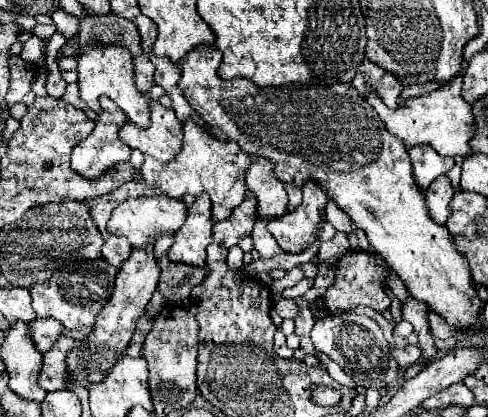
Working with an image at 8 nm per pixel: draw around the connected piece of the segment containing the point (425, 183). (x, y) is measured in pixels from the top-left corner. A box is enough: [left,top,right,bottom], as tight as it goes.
[408,145,454,192]

